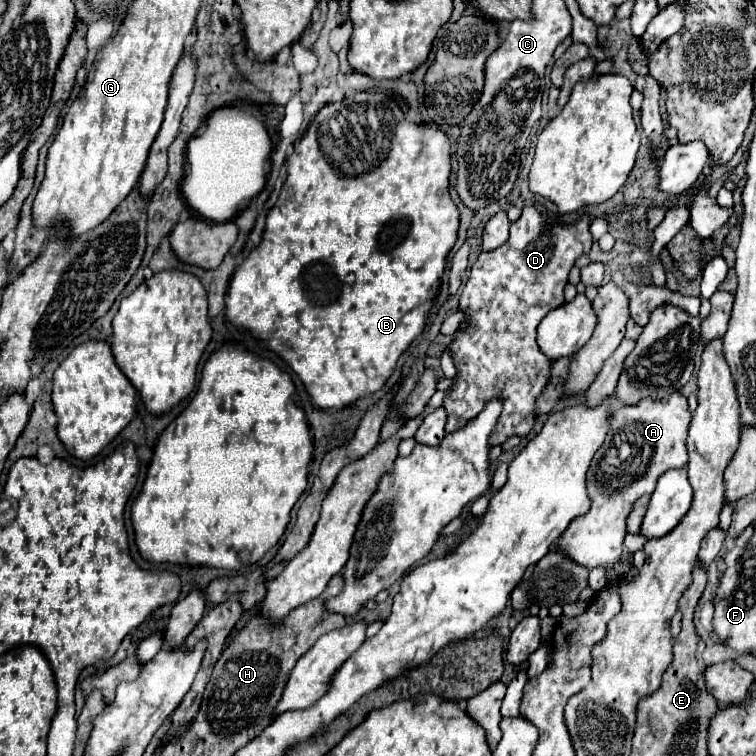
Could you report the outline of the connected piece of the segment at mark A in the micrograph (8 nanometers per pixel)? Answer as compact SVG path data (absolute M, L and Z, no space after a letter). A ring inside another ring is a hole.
M679 391L663 401L643 399L643 403L635 407L615 407L615 411L611 411L611 431L587 471L591 509L567 527L557 541L557 549L587 569L617 569L619 575L627 577L631 573L631 563L623 561L623 539L627 535L625 519L639 497L655 491L655 483L663 471L687 465L689 423L691 413L687 399Z

